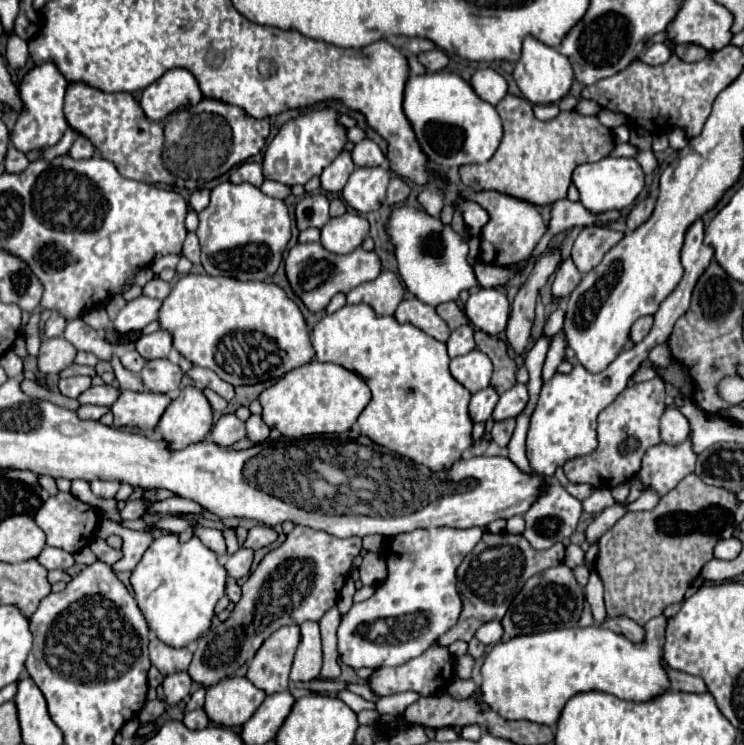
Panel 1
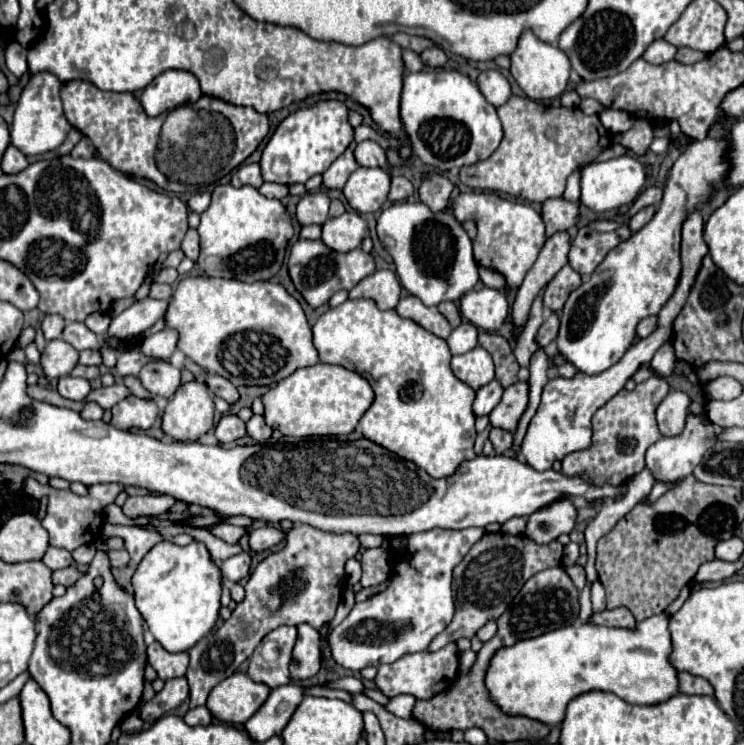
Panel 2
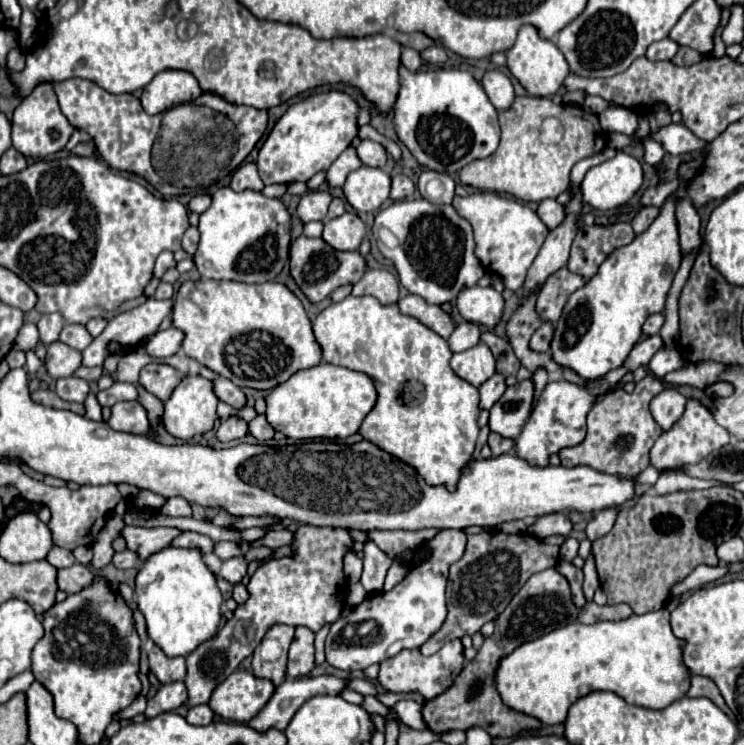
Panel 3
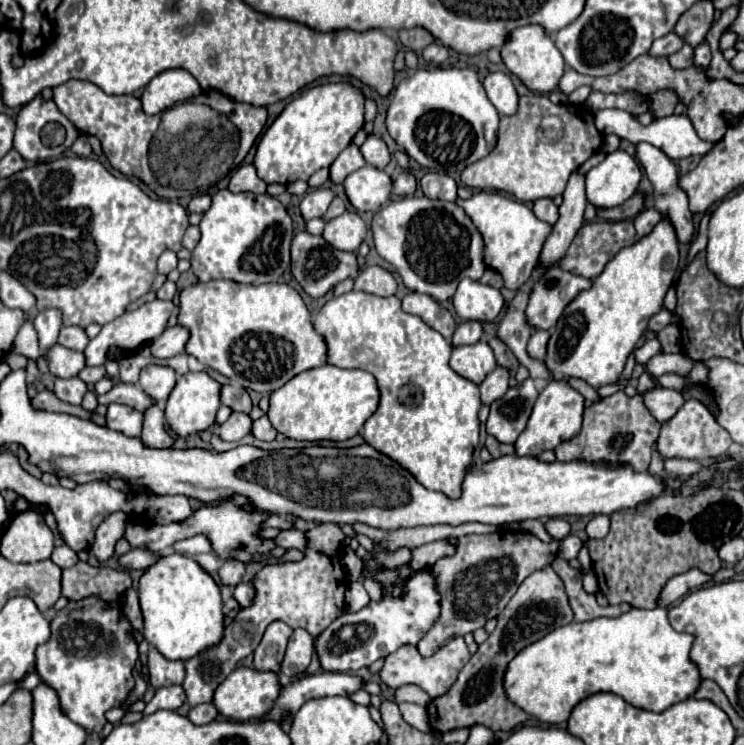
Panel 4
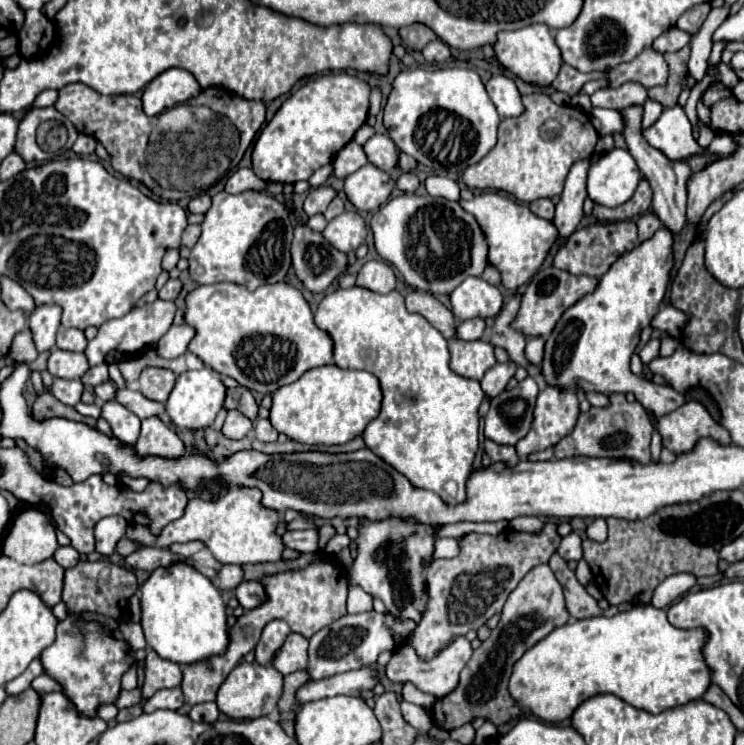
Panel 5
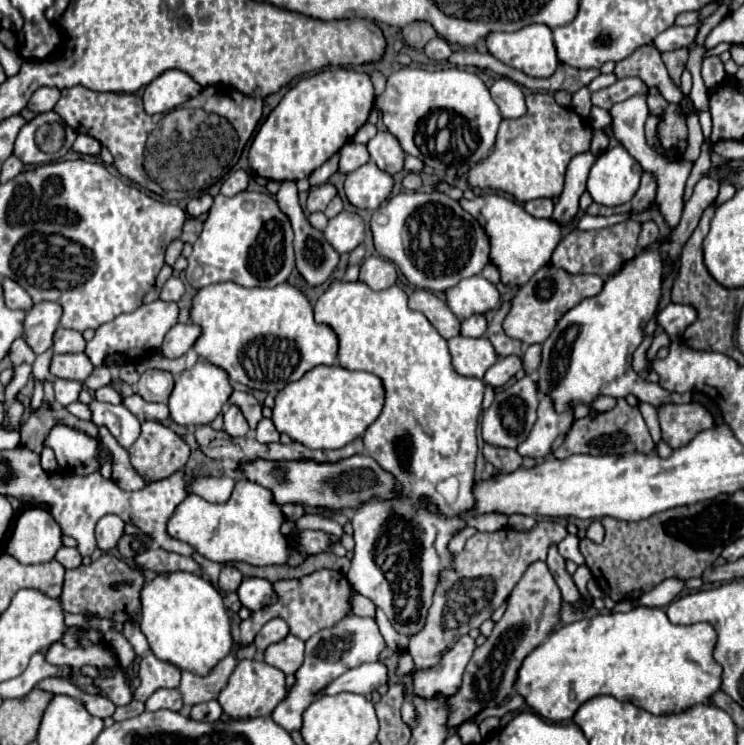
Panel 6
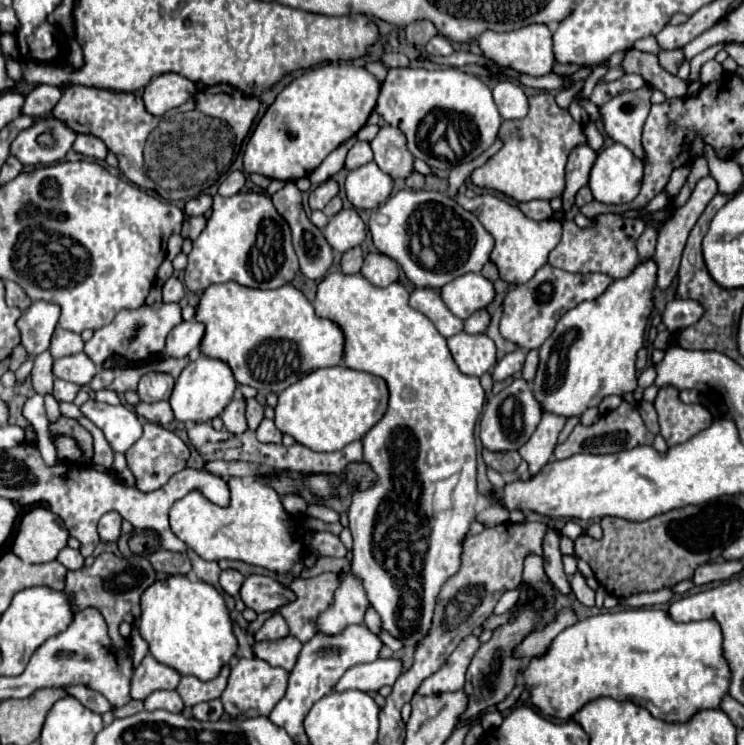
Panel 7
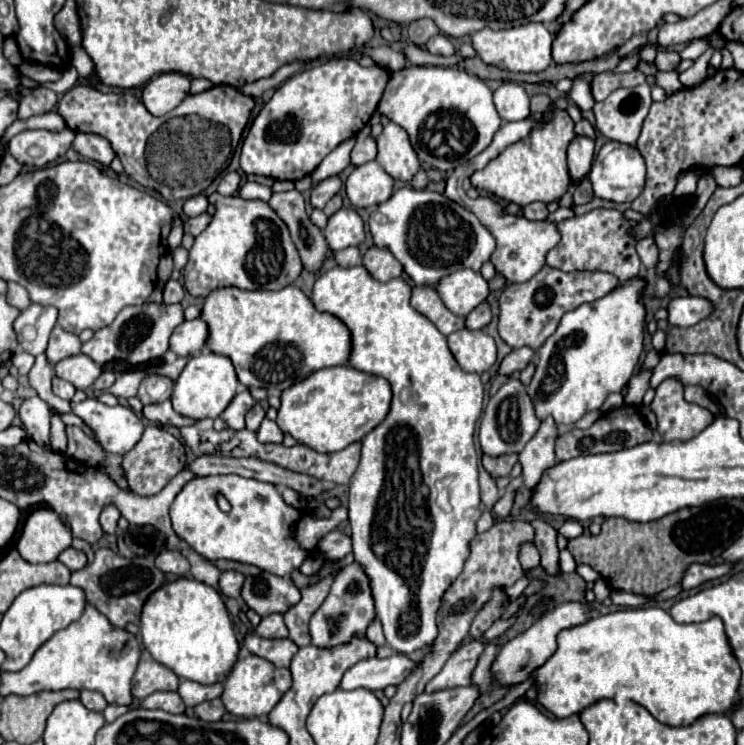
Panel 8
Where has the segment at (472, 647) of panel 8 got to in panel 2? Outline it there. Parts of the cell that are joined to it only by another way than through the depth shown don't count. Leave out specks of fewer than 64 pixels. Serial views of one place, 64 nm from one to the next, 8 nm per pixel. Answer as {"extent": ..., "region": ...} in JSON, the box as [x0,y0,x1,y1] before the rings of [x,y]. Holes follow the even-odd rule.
{"extent":[374,644,458,698],"region":[[[448,644],[444,648],[440,648],[438,652],[416,652],[412,656],[404,656],[400,660],[396,660],[396,664],[384,664],[378,668],[378,674],[374,678],[376,688],[392,698],[398,694],[412,694],[416,698],[432,698],[440,692],[444,692],[446,688],[450,688],[458,678],[458,652],[454,644]]]}

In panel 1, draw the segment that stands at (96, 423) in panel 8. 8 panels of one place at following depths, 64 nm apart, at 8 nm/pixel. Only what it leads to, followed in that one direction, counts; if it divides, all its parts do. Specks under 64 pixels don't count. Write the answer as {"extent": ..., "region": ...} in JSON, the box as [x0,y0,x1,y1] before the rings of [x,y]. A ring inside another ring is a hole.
{"extent":[112,388,172,430],"region":[[[120,388],[118,400],[112,404],[114,426],[150,430],[158,424],[160,416],[164,414],[170,402],[172,398],[168,394],[156,394],[148,390],[132,392],[132,390]]]}

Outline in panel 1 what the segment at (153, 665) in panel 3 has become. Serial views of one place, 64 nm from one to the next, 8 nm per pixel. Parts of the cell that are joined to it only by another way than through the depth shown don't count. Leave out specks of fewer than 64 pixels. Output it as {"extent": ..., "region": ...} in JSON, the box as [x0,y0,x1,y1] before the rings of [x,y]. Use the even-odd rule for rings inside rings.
{"extent":[150,632,192,676],"region":[[[152,632],[150,634],[150,660],[164,676],[168,676],[172,672],[186,670],[192,662],[192,652],[190,648],[172,648],[160,642]]]}

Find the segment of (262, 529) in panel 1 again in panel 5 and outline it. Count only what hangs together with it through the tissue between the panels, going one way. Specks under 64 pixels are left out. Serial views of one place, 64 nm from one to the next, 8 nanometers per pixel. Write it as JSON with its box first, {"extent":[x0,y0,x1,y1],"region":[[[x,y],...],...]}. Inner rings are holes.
{"extent":[282,530,318,552],"region":[[[294,530],[286,532],[282,536],[282,542],[286,548],[298,550],[298,552],[316,552],[318,548],[318,532],[312,530]]]}

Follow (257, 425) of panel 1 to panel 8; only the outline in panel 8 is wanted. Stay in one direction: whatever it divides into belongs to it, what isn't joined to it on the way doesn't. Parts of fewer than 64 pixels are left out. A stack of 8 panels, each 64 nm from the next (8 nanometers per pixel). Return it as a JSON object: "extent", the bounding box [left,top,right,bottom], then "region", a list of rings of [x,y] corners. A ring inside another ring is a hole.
{"extent":[258,418,284,442],"region":[[[264,418],[262,420],[262,424],[260,424],[260,428],[258,428],[258,440],[260,442],[282,442],[282,438],[284,438],[284,434],[282,434],[282,430],[276,426],[276,422],[274,420],[270,420],[270,418]]]}

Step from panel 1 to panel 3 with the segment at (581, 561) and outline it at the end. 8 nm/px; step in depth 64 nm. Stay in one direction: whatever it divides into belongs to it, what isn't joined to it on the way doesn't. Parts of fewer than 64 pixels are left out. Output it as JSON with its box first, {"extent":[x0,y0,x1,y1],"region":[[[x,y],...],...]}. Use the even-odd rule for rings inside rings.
{"extent":[560,538,578,562],"region":[[[566,538],[566,542],[560,546],[560,558],[566,562],[572,562],[578,556],[578,540]]]}

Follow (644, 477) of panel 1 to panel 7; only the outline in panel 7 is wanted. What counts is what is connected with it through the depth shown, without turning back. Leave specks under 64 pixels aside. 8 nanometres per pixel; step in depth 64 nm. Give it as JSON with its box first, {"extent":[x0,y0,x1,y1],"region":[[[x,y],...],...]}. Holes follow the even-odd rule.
{"extent":[654,388,712,446],"region":[[[660,388],[654,408],[660,420],[660,434],[668,446],[682,444],[712,424],[712,414],[700,404],[680,402],[676,388]]]}

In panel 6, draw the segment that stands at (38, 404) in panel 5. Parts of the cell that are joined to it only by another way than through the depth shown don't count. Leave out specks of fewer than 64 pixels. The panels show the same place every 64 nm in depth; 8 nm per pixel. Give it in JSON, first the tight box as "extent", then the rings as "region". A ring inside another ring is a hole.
{"extent":[20,402,98,454],"region":[[[44,402],[38,410],[34,410],[30,414],[28,422],[24,422],[22,432],[20,432],[20,444],[26,446],[28,450],[32,450],[34,454],[40,454],[42,440],[48,434],[48,428],[52,428],[52,424],[68,424],[72,428],[80,428],[82,432],[88,432],[88,436],[98,434],[98,426],[92,420],[80,420],[80,418],[72,416],[64,406],[54,408]]]}

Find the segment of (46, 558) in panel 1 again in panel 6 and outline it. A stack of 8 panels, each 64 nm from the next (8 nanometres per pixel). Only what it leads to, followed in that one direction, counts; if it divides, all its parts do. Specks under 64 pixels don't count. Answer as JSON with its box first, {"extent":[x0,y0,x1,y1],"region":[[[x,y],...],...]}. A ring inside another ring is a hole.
{"extent":[54,546,82,568],"region":[[[62,546],[58,552],[56,552],[56,556],[54,556],[64,568],[78,568],[80,564],[82,564],[82,556],[80,556],[80,552],[76,550],[76,548],[66,548],[66,546]]]}

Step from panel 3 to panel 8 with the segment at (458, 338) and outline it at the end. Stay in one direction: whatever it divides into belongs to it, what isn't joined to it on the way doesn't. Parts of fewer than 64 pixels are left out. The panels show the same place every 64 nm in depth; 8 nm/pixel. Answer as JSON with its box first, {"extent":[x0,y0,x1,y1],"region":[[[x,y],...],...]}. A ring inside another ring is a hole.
{"extent":[466,302,492,330],"region":[[[484,302],[480,306],[476,306],[468,316],[466,316],[466,328],[468,330],[482,330],[488,326],[488,322],[492,320],[492,312],[490,306]]]}

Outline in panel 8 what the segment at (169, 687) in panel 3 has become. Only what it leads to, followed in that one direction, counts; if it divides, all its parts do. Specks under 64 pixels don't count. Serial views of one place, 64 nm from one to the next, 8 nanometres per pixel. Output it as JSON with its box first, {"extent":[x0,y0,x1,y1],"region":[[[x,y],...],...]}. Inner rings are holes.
{"extent":[142,692,184,714],"region":[[[154,692],[142,700],[142,708],[160,708],[170,714],[184,714],[184,702],[178,692]]]}

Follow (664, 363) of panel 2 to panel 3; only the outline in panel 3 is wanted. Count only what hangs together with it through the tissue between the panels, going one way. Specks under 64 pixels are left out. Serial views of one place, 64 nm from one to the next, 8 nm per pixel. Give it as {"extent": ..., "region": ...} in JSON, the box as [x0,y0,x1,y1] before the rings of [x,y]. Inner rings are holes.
{"extent":[648,346,684,378],"region":[[[662,346],[662,348],[654,354],[654,358],[650,360],[648,370],[650,370],[654,376],[664,378],[668,372],[678,370],[678,368],[682,368],[682,366],[684,366],[684,358],[680,356],[680,352],[674,350],[674,348]]]}

